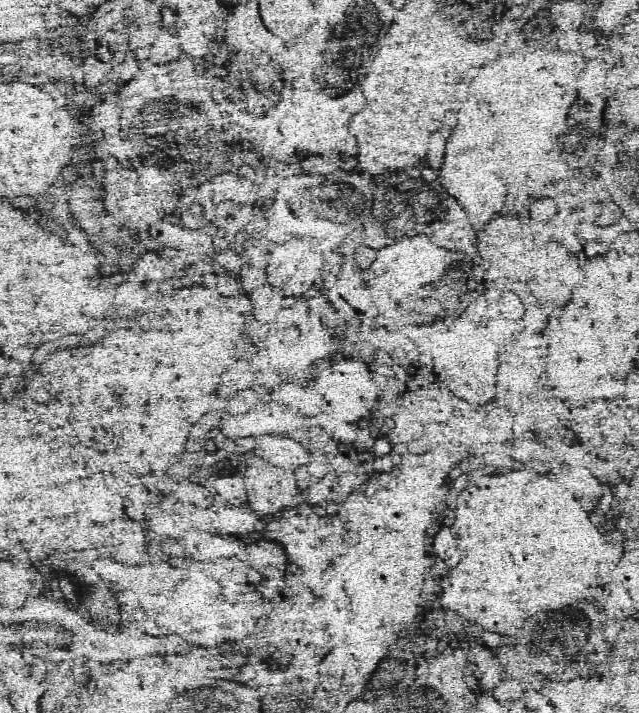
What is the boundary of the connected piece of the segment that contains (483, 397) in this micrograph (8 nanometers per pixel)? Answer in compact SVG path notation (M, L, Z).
M463 320L453 322L441 332L433 344L433 370L439 380L469 406L485 406L495 398L495 376L499 368L499 354L489 346L487 338L481 336L475 324Z

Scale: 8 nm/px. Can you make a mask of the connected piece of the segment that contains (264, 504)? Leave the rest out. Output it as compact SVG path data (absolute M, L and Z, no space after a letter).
M259 458L249 460L245 480L249 506L261 516L289 508L297 494L295 476L291 470L265 464Z

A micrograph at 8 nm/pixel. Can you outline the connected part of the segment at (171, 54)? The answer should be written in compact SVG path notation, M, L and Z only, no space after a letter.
M161 32L157 38L155 38L155 44L153 44L153 50L151 50L151 64L155 66L165 66L165 64L171 64L175 60L179 60L183 54L177 46L177 40L165 32Z

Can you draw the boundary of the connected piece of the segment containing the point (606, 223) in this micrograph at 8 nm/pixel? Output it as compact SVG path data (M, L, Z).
M605 202L603 210L601 210L601 214L599 214L599 218L597 218L595 224L599 228L611 228L611 226L615 226L615 222L619 218L621 218L621 210L613 202Z

